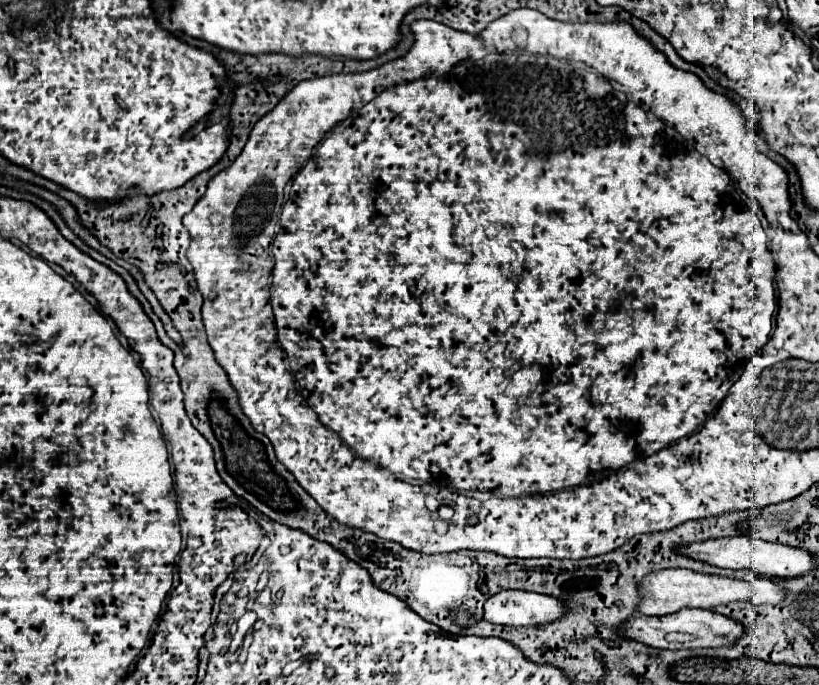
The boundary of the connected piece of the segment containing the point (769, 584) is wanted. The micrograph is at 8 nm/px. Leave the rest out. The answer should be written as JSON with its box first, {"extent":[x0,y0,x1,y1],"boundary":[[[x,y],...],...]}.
{"extent":[638,569,788,617],"boundary":[[[664,569],[664,571],[658,571],[644,579],[644,583],[640,585],[640,595],[642,595],[642,601],[638,605],[638,611],[642,615],[662,617],[668,613],[676,613],[684,607],[714,609],[718,605],[726,605],[732,601],[752,601],[758,605],[776,605],[786,599],[788,591],[784,585],[780,585],[778,581],[774,581],[770,577],[744,581],[744,579],[730,579],[730,577],[722,577],[722,575],[696,573],[690,569]]]}

